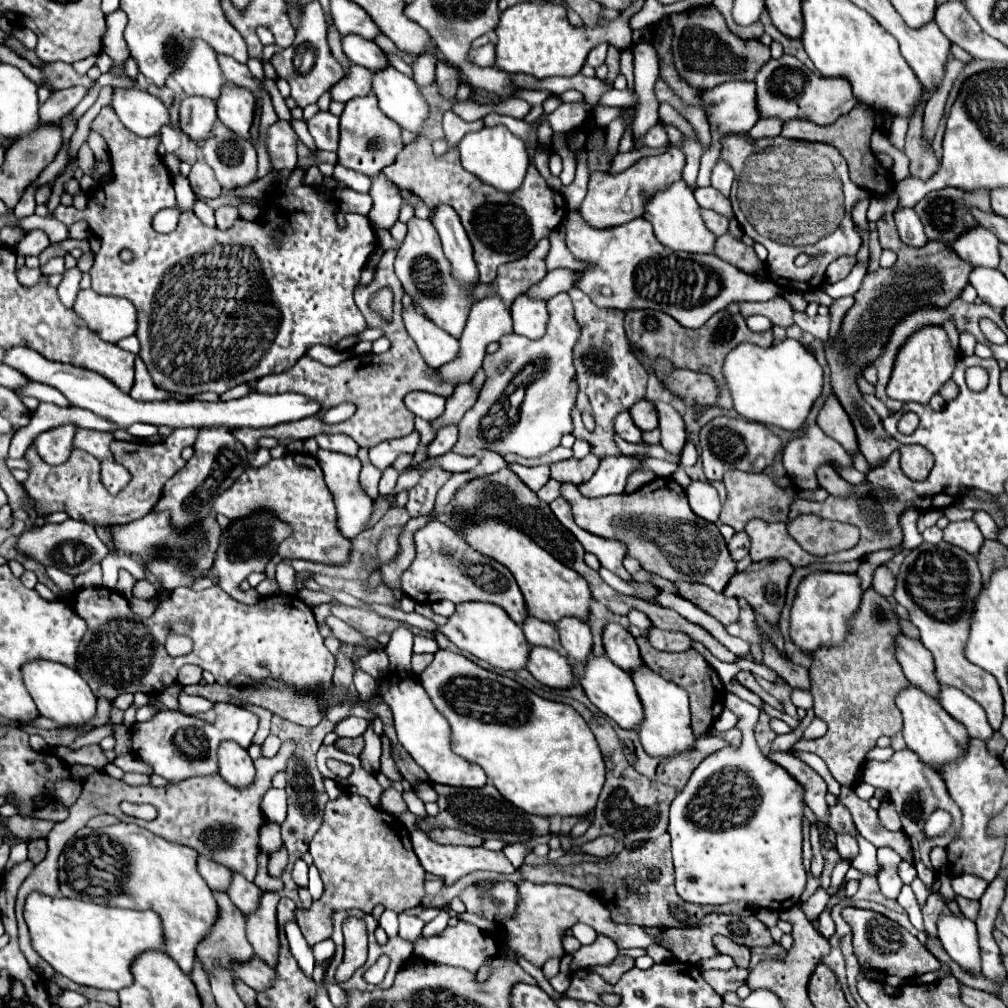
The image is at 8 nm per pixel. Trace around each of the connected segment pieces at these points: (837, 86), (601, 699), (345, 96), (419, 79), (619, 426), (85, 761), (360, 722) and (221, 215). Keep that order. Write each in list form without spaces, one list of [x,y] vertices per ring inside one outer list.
[[[783,54],[777,60],[771,58],[757,72],[755,84],[757,84],[757,100],[759,100],[757,106],[763,118],[779,116],[783,120],[789,120],[793,116],[799,116],[823,126],[835,122],[837,116],[847,114],[857,106],[855,96],[851,96],[851,84],[847,84],[847,80],[817,76],[795,56],[787,56],[787,54]]]
[[[589,656],[583,668],[583,678],[579,680],[583,686],[587,698],[611,720],[615,720],[621,728],[627,730],[639,730],[639,724],[643,720],[643,708],[639,702],[639,696],[635,692],[633,680],[627,672],[623,672],[617,664],[613,664],[607,656]]]
[[[353,64],[349,76],[331,88],[331,98],[337,102],[347,102],[347,100],[357,98],[357,96],[367,96],[371,92],[369,78],[371,78],[369,70]]]
[[[423,54],[413,64],[413,80],[419,88],[425,88],[435,80],[435,58],[429,54]]]
[[[621,412],[621,414],[615,418],[615,432],[617,432],[623,440],[631,442],[631,416],[629,416],[629,412]]]
[[[99,744],[85,746],[79,752],[71,752],[67,748],[61,748],[61,750],[57,750],[57,756],[67,764],[83,764],[83,766],[91,766],[95,770],[103,770],[109,764],[109,760]]]
[[[345,718],[335,726],[335,732],[345,738],[357,738],[367,730],[369,722],[363,718]]]
[[[221,206],[215,210],[215,218],[217,218],[217,228],[227,230],[239,218],[239,214],[235,206]]]

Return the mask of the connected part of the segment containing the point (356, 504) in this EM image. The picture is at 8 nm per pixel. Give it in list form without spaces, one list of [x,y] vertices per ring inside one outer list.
[[[317,450],[317,460],[325,476],[325,484],[333,494],[335,508],[337,508],[337,528],[345,538],[355,538],[361,530],[363,524],[369,520],[371,510],[373,510],[373,500],[367,496],[367,492],[359,484],[359,472],[361,472],[361,462],[357,456],[347,456],[347,454],[335,454],[331,450]]]

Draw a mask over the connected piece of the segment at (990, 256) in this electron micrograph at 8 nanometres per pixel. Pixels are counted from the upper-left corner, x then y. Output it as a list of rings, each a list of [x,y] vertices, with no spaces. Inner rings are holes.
[[[979,224],[979,228],[971,228],[971,232],[963,232],[955,244],[951,244],[959,258],[969,262],[971,266],[999,266],[999,240],[995,234]]]

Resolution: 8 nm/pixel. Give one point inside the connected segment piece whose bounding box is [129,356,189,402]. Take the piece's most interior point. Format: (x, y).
(143, 389)

